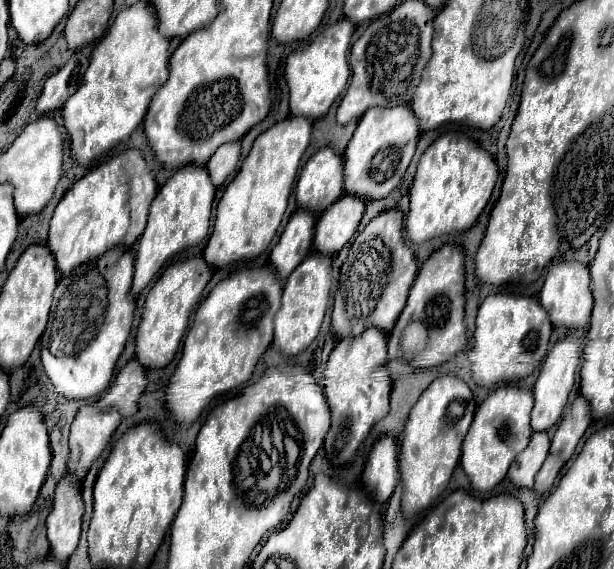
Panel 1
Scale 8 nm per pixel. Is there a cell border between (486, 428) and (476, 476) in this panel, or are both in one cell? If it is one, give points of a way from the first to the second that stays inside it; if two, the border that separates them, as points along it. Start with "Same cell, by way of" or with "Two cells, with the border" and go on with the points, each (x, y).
Same cell, by way of (475, 444)

